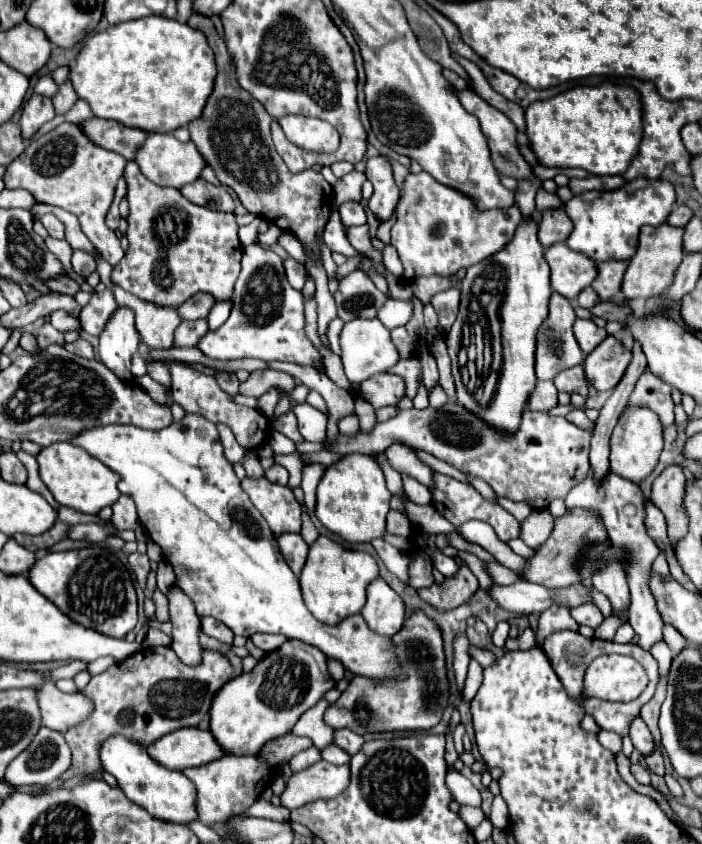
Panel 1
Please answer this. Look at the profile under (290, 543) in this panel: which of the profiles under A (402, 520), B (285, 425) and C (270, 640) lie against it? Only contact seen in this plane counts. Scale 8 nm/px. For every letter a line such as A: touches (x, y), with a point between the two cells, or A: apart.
A: apart
B: apart
C: apart

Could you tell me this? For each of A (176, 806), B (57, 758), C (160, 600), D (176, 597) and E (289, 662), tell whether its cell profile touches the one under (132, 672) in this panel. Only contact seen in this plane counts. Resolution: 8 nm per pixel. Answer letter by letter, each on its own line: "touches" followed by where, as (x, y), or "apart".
A: touches (122, 736)
B: touches (71, 754)
C: apart
D: touches (182, 659)
E: touches (216, 693)

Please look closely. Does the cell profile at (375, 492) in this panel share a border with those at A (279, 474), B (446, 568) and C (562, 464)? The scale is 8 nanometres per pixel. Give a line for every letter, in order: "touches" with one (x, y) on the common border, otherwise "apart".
A: apart
B: apart
C: touches (360, 453)

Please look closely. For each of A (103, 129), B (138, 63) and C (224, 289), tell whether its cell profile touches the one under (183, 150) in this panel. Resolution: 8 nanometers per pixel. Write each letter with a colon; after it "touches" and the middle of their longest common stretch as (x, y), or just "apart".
A: touches (141, 146)
B: touches (160, 132)
C: touches (152, 180)

